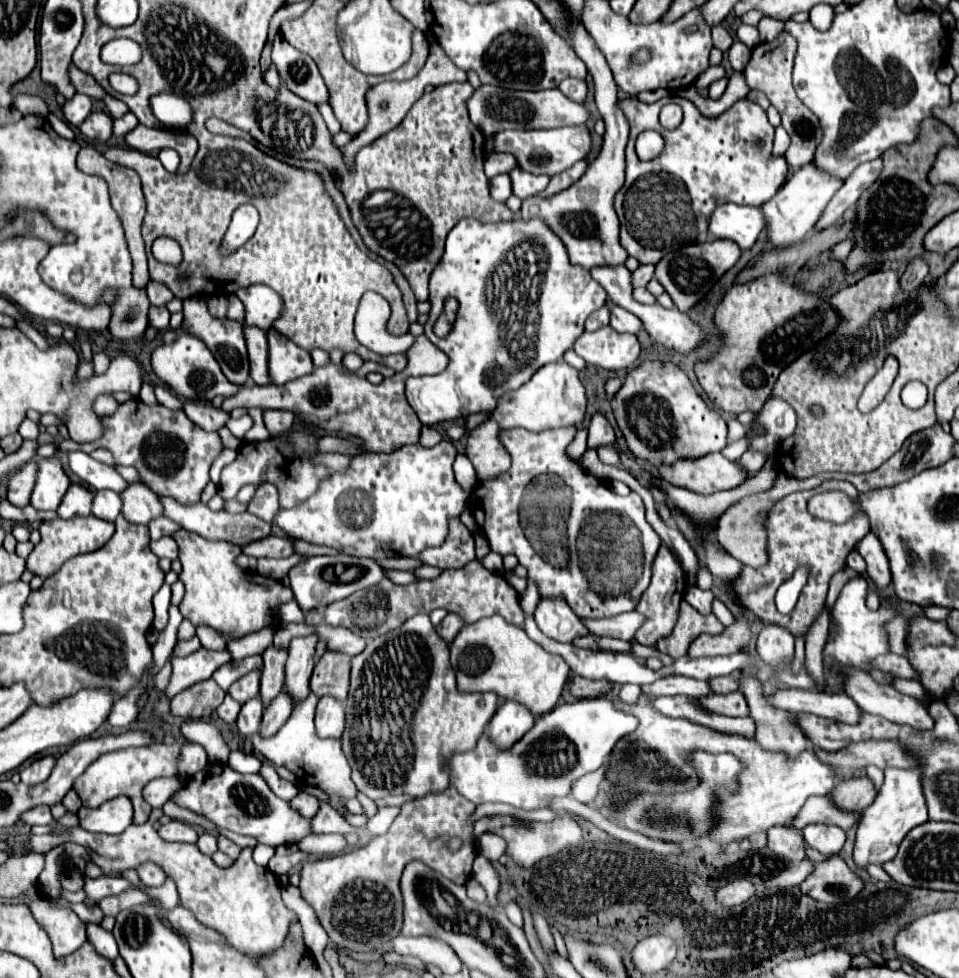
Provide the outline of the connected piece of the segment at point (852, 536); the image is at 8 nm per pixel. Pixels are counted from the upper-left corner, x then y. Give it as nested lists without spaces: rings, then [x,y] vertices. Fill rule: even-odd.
[[[809,490],[789,494],[787,498],[783,498],[783,502],[779,502],[771,510],[771,514],[767,516],[767,522],[765,522],[767,534],[769,534],[769,564],[763,568],[743,566],[741,576],[733,586],[733,592],[741,600],[743,606],[747,606],[763,622],[777,622],[777,624],[785,626],[795,638],[807,636],[811,624],[817,620],[817,616],[823,610],[825,594],[827,594],[827,586],[829,586],[831,576],[845,568],[847,554],[869,532],[867,520],[863,516],[853,518],[851,522],[845,522],[845,524],[831,524],[831,522],[813,518],[807,512],[807,498],[809,496],[811,496]],[[799,566],[809,568],[809,580],[799,594],[799,600],[795,604],[793,614],[787,616],[787,614],[777,612],[775,592],[785,580],[789,580],[793,576],[793,572]]]

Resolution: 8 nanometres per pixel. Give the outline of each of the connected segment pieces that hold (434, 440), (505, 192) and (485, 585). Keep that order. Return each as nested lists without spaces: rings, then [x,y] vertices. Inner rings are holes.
[[[423,426],[423,430],[421,430],[421,440],[419,440],[421,446],[435,446],[435,444],[439,444],[441,440],[443,440],[443,436],[441,436],[435,428]]]
[[[499,174],[491,180],[491,196],[497,202],[505,202],[511,196],[511,178],[509,178],[509,174]]]
[[[479,560],[469,562],[459,570],[445,570],[435,580],[419,580],[409,586],[397,586],[391,580],[383,580],[371,588],[359,590],[349,598],[333,602],[325,608],[325,622],[331,626],[343,626],[363,638],[377,638],[387,634],[393,628],[399,628],[415,614],[429,614],[435,608],[445,608],[461,616],[465,624],[473,624],[485,616],[499,614],[509,624],[523,626],[525,614],[519,606],[519,594],[515,588],[501,576],[483,568]]]

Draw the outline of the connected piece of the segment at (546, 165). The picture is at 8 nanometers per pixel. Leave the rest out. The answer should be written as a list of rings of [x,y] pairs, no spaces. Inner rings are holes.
[[[583,124],[553,130],[503,130],[493,136],[493,148],[499,152],[511,152],[519,160],[519,166],[531,174],[555,176],[591,152],[591,134]]]

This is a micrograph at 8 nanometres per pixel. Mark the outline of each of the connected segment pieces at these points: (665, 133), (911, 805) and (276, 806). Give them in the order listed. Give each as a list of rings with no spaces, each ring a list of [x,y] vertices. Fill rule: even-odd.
[[[667,96],[653,104],[625,98],[617,106],[625,114],[631,132],[625,150],[627,180],[615,196],[615,210],[621,222],[621,244],[641,264],[657,264],[671,250],[705,242],[707,222],[715,206],[725,202],[761,206],[785,182],[785,158],[771,156],[773,126],[765,110],[747,98],[737,100],[717,118],[701,116],[693,102],[679,96]],[[663,100],[677,102],[683,108],[683,122],[673,132],[659,124]],[[643,130],[655,130],[665,140],[663,152],[649,162],[639,160],[635,154],[635,138]]]
[[[895,768],[885,770],[885,782],[881,786],[881,792],[875,802],[867,810],[863,810],[863,818],[857,826],[857,838],[853,848],[855,866],[865,870],[869,864],[881,866],[893,860],[905,834],[923,822],[927,822],[927,804],[923,802],[923,790],[919,786],[919,772]]]
[[[209,764],[205,770],[197,772],[173,800],[207,816],[221,828],[253,836],[257,842],[273,848],[281,844],[297,844],[311,834],[311,822],[291,810],[289,802],[277,798],[259,774],[239,774],[227,764]]]

